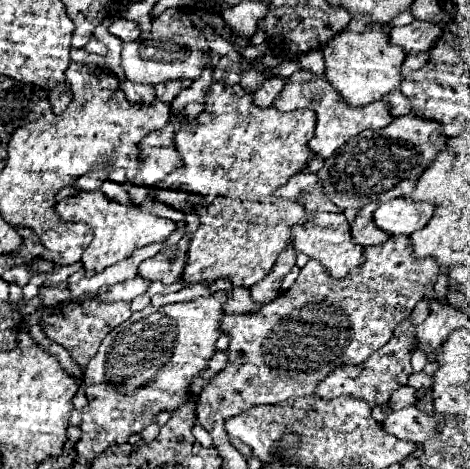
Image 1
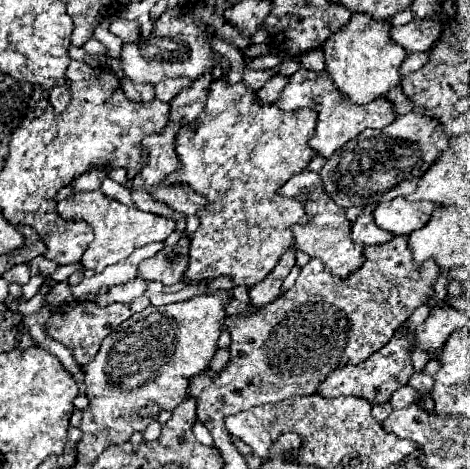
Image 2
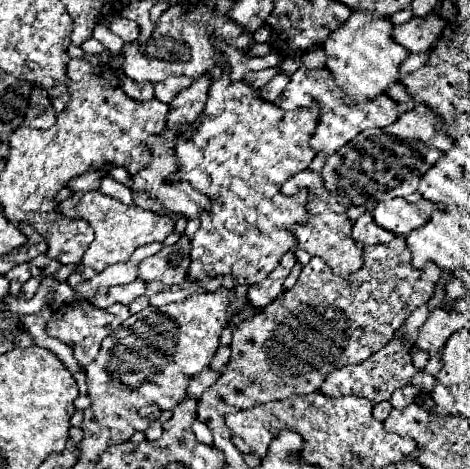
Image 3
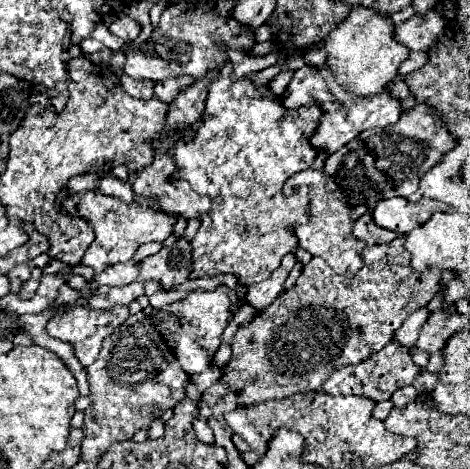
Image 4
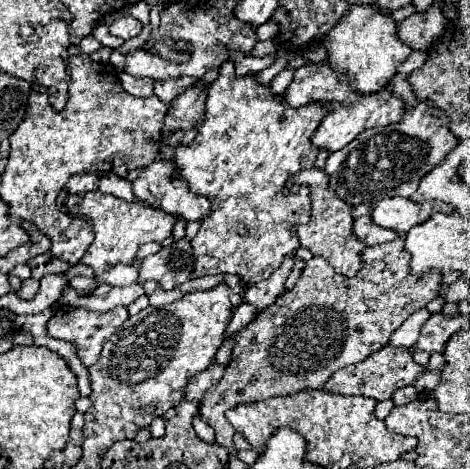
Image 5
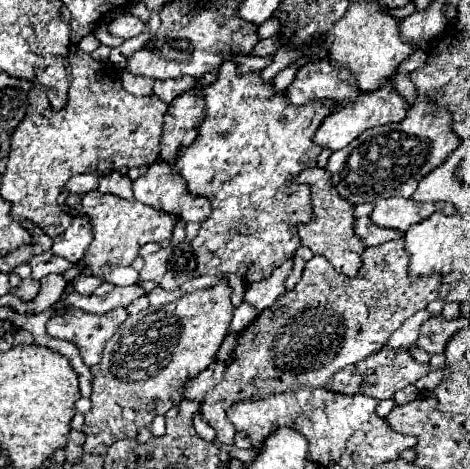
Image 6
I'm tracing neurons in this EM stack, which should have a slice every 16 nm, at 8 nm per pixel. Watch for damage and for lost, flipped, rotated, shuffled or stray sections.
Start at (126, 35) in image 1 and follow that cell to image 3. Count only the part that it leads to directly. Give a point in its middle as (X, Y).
(127, 29)

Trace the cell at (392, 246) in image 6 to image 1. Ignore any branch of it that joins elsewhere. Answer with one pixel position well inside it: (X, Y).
(286, 350)

